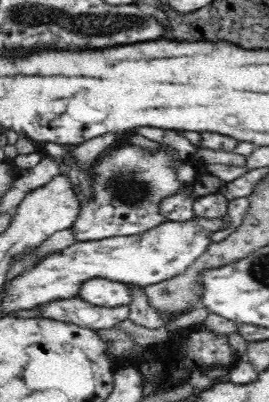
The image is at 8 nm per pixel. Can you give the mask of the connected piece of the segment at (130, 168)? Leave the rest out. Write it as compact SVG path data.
M119 147L108 150L108 153L100 155L98 162L93 167L95 197L89 203L83 202L79 219L71 229L77 242L103 240L109 237L127 237L140 235L150 231L166 220L159 213L159 203L163 198L174 195L179 189L185 189L185 184L177 180L173 173L173 158L165 151L155 150L147 152L137 147Z

